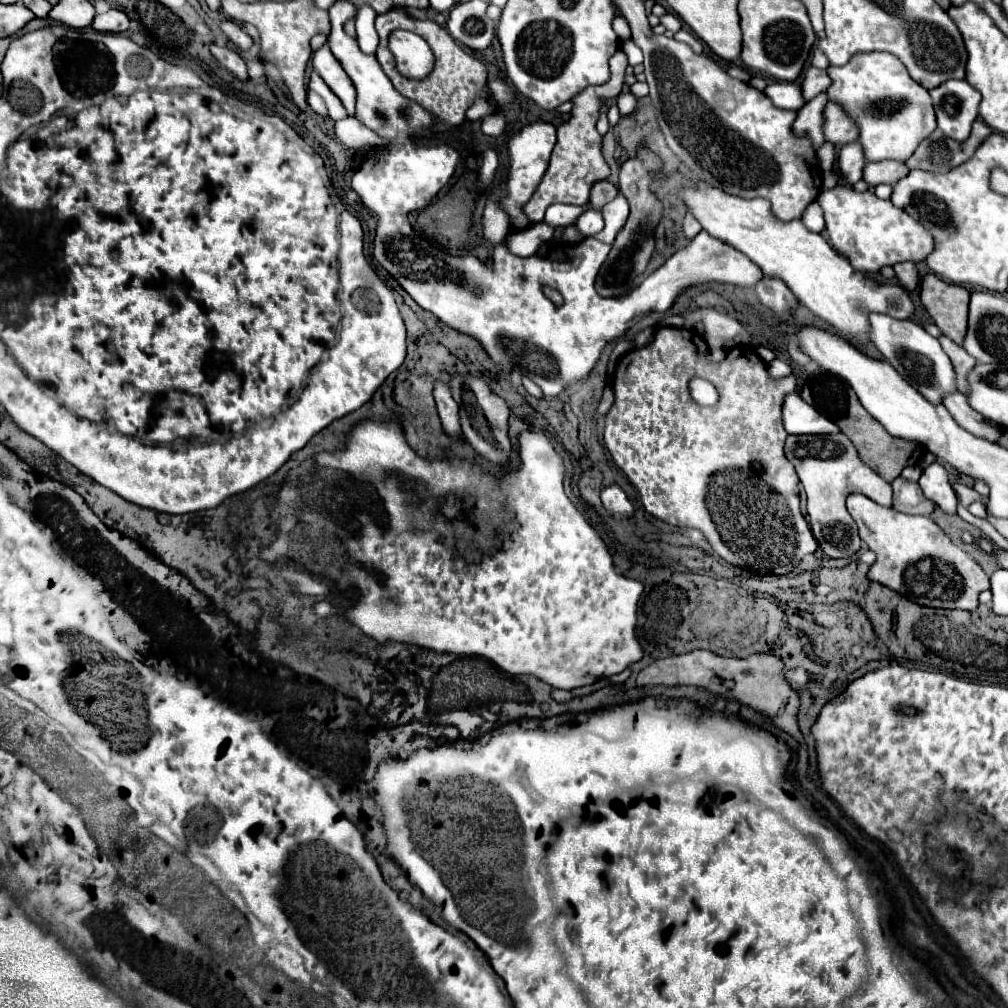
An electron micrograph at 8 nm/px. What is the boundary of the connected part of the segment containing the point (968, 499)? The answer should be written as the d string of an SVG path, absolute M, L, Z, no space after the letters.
M955 484L955 492L959 494L959 498L961 498L961 502L963 502L963 506L969 506L971 502L983 502L985 506L987 506L987 496L981 496L981 494L977 494L973 488L969 488L969 486L963 486L963 484Z

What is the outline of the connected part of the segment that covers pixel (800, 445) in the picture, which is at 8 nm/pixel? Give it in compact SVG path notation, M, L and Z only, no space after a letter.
M843 432L829 436L787 436L785 454L795 464L799 480L805 486L809 524L821 550L829 558L849 558L861 548L861 538L857 534L855 520L847 514L847 496L861 492L879 504L891 504L891 484L875 474L871 466L861 462L853 442Z

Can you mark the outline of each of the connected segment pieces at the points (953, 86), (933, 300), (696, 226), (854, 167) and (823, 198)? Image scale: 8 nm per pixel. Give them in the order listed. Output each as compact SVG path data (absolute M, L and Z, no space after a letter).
M947 80L931 92L937 112L937 126L945 136L963 142L971 134L971 124L979 114L981 92L967 80Z
M927 274L921 280L921 302L943 334L953 342L963 344L967 332L969 290L965 286L947 284L935 274Z
M687 212L685 222L683 222L683 232L685 232L687 240L691 240L699 230L701 230L701 224L697 222L697 218L693 218L693 214L691 214L691 212Z
M859 142L845 144L839 150L839 174L847 184L855 184L863 178L865 168L865 154L861 150Z
M839 184L833 190L821 192L817 202L825 210L827 232L833 248L861 272L877 272L881 266L893 266L905 260L921 262L933 252L933 236L917 220L869 190L857 192L853 186Z

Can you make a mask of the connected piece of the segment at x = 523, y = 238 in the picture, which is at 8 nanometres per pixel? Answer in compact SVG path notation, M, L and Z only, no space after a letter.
M541 222L541 224L535 224L531 228L525 228L521 232L511 232L505 240L505 246L511 254L525 258L525 256L533 256L537 252L537 248L543 242L553 240L553 236L555 236L555 228Z

